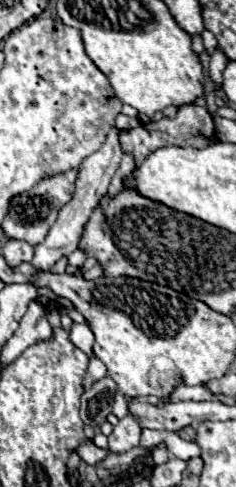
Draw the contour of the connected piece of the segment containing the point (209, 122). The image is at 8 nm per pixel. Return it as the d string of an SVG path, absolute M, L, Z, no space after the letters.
M185 105L185 107L181 107L175 119L163 117L157 123L143 123L139 127L119 131L119 145L121 145L123 153L133 155L135 165L141 165L141 161L145 157L149 157L153 151L157 151L161 147L175 145L175 147L195 147L195 149L201 149L201 147L207 147L207 145L213 145L213 143L217 143L213 117L211 117L211 113L205 107L199 107L199 105Z

